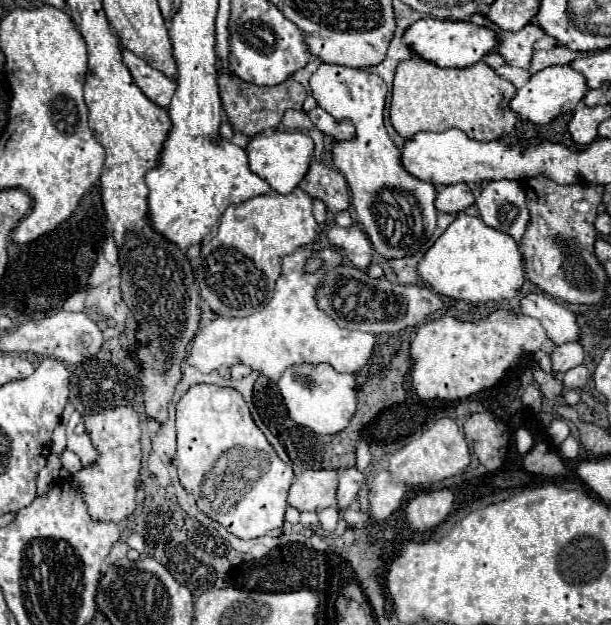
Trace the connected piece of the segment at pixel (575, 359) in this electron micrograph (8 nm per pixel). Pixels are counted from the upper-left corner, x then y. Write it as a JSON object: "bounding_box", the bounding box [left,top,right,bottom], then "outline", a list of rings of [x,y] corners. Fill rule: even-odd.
{"bounding_box":[551,342,583,372],"outline":[[[567,342],[555,348],[551,354],[553,372],[567,372],[575,366],[583,364],[583,346],[579,342]]]}

